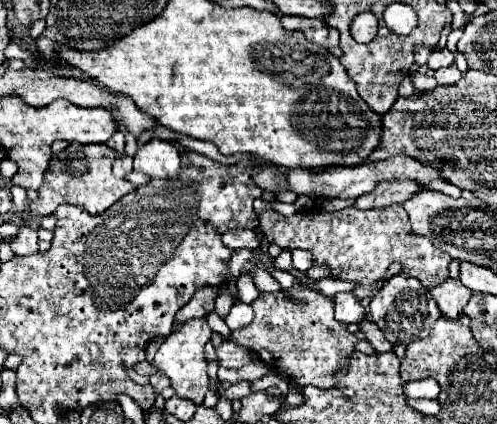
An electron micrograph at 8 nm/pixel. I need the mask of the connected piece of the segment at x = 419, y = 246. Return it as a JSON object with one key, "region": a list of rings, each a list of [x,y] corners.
{"region":[[[256,200],[254,210],[258,212],[260,230],[268,242],[278,244],[282,250],[310,250],[316,266],[324,264],[334,278],[356,284],[352,294],[358,300],[372,294],[374,284],[386,274],[392,262],[398,262],[404,274],[418,278],[424,288],[434,288],[448,278],[448,264],[452,258],[438,250],[428,238],[412,232],[402,204],[374,210],[344,208],[338,212],[296,212],[294,216],[282,216],[268,202]]]}

